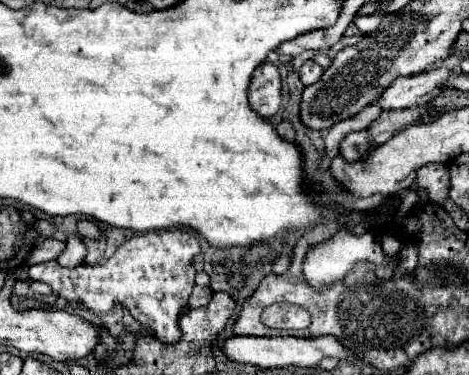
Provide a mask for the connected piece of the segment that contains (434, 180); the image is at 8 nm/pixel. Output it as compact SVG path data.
M430 163L426 167L420 167L418 185L428 191L432 203L444 205L444 201L448 199L448 189L450 189L448 167L444 163Z

